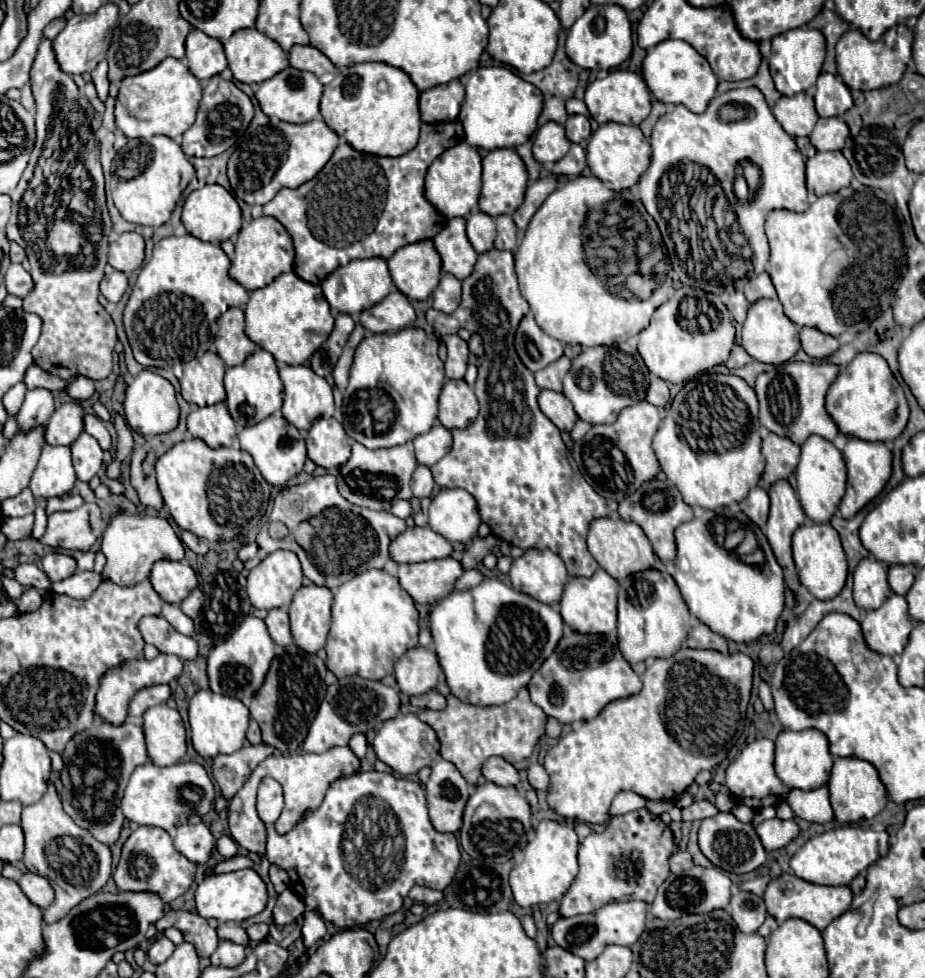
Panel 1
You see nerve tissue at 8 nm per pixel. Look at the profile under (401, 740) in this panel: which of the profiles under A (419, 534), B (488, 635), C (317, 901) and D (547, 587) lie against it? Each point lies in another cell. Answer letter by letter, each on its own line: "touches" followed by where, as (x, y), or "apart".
A: apart
B: apart
C: touches (402, 776)
D: apart

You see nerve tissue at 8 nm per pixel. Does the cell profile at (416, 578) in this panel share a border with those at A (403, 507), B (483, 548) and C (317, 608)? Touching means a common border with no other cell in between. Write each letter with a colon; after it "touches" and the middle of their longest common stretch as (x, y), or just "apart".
A: apart
B: touches (461, 563)
C: apart

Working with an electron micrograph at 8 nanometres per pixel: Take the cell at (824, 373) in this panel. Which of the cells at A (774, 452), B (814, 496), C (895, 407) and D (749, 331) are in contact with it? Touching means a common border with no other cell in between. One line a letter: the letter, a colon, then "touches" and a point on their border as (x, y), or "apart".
A: touches (782, 436)
B: touches (817, 435)
C: touches (825, 404)
D: touches (783, 362)

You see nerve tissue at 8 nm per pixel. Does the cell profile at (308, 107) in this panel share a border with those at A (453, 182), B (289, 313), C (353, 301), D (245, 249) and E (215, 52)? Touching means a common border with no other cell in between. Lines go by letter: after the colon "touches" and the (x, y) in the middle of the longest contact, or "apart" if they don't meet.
A: apart
B: apart
C: apart
D: apart
E: apart

